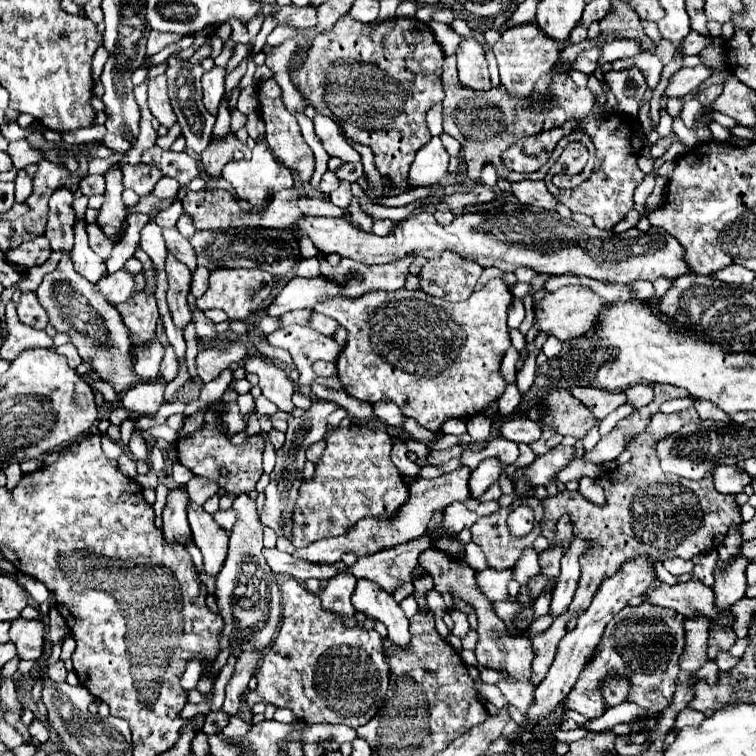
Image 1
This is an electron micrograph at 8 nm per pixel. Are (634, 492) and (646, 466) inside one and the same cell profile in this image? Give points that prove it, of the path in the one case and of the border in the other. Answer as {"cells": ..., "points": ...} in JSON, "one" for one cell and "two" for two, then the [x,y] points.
{"cells":"one","points":[[644,483]]}

